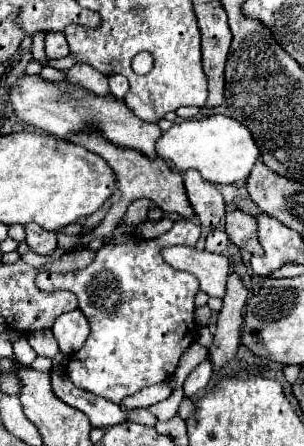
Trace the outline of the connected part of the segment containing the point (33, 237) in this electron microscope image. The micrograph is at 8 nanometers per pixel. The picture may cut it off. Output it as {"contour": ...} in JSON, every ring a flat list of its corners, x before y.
{"contour":[[35,223,25,225,27,239,25,243,29,249,37,255,53,255,57,249,57,235,53,231,43,231,41,227,35,227]]}

